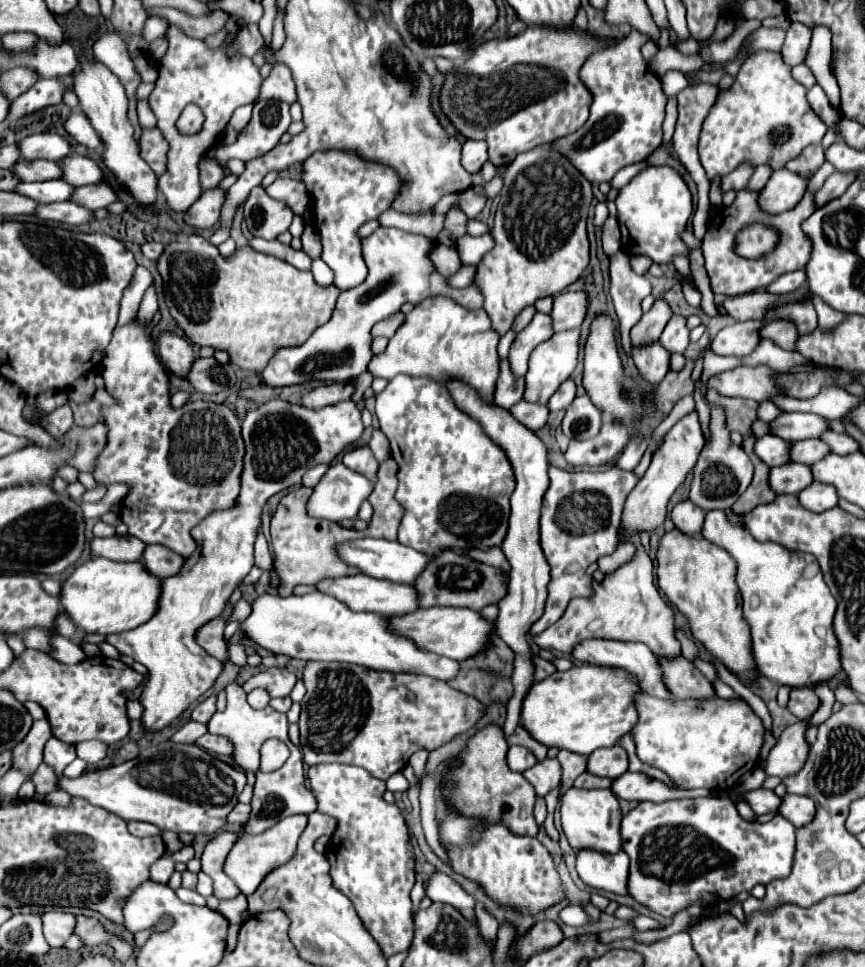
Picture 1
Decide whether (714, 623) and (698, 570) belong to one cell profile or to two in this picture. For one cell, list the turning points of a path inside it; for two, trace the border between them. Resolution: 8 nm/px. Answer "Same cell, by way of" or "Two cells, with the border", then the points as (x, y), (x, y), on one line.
Same cell, by way of (715, 623)

